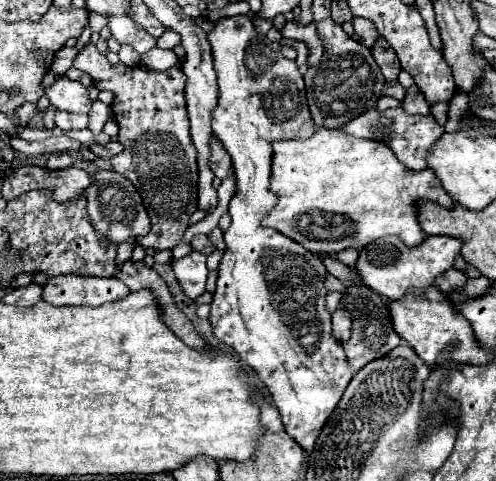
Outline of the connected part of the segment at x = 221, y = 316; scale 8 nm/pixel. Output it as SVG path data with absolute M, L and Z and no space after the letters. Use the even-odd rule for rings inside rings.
M248 16L220 18L212 32L208 32L208 42L212 46L214 70L218 74L218 104L216 112L212 114L212 132L232 156L236 170L236 196L230 200L228 210L232 224L224 232L228 252L220 264L218 286L210 304L208 320L214 336L222 344L234 348L268 388L272 402L284 420L286 432L304 450L312 450L324 422L336 408L354 372L348 368L342 344L332 336L332 314L326 310L326 268L322 260L308 254L298 242L282 236L280 232L262 228L260 222L278 202L278 198L268 190L272 164L270 144L274 140L308 138L316 132L316 126L312 124L310 108L306 104L306 88L296 60L284 58L282 46L278 42L270 42L266 36L260 36Z

